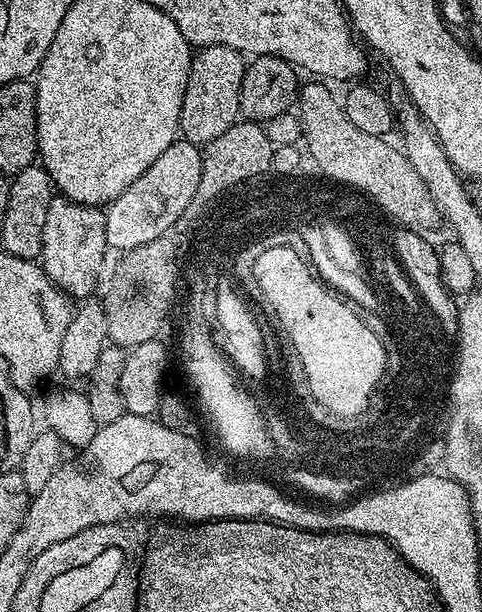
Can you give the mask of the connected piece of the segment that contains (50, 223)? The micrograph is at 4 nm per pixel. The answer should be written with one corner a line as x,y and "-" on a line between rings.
61,195
53,196
43,223
40,262
49,279
66,295
79,301
96,287
104,252
104,211
101,206
72,202

